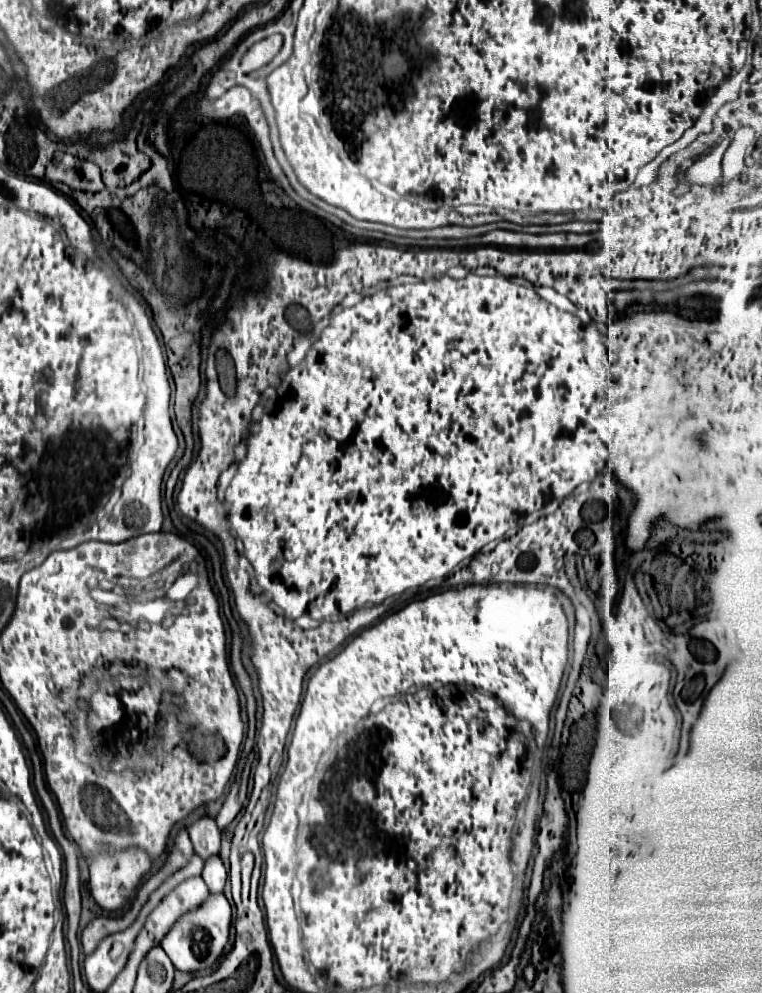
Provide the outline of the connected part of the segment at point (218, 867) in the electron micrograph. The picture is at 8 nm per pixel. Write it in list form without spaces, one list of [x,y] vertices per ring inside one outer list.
[[[213,855],[207,859],[207,863],[203,867],[203,879],[205,879],[209,891],[223,891],[225,881],[227,881],[227,869],[219,855]]]

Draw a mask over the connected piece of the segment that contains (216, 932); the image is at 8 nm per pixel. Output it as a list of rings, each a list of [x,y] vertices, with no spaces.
[[[211,893],[203,905],[187,911],[181,915],[169,933],[163,937],[161,947],[173,961],[175,969],[179,971],[201,971],[211,967],[223,953],[229,941],[229,923],[231,923],[231,905],[223,893]]]

